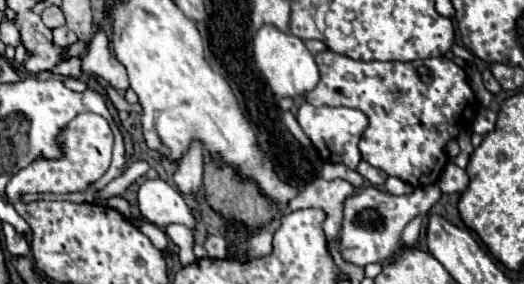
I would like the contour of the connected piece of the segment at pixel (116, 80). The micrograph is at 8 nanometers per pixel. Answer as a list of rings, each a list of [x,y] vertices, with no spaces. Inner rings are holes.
[[[103,30],[95,32],[95,36],[93,36],[91,44],[89,44],[89,52],[83,58],[83,70],[85,70],[87,76],[95,74],[95,76],[103,78],[105,82],[109,82],[119,92],[125,92],[129,88],[127,70],[111,54],[109,38],[107,38],[107,34]]]

